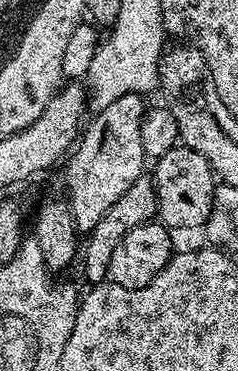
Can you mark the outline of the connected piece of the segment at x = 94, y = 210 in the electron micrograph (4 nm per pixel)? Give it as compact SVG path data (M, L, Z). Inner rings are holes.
M138 93L122 95L122 99L114 99L114 103L110 103L110 107L95 114L91 118L92 122L90 120L87 122L78 144L71 150L70 156L67 158L68 166L64 169L64 185L68 188L66 200L76 228L81 234L87 235L94 227L98 227L102 215L106 215L106 211L110 211L110 207L114 207L114 203L118 203L118 199L122 199L123 193L130 191L130 183L134 183L134 179L138 179L145 172L146 158L140 130L140 120L143 119L146 112L144 101L145 98Z

